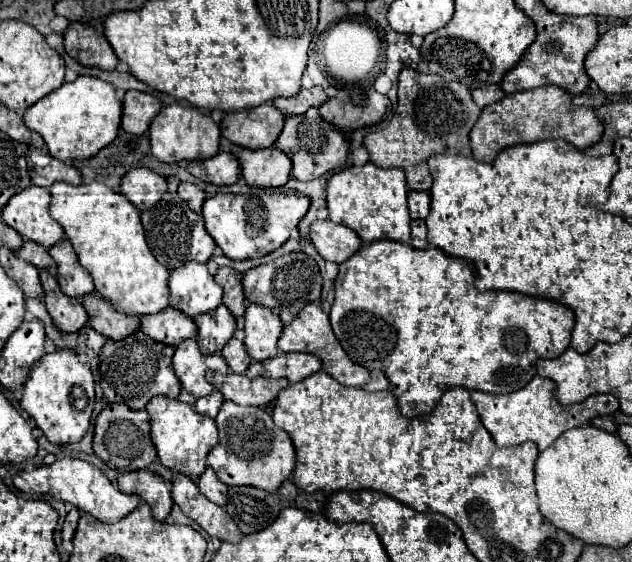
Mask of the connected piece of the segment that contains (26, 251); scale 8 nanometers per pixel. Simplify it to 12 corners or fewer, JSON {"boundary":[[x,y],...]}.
{"boundary":[[24,242],[16,256],[44,268],[58,272],[56,262],[44,246]]}

